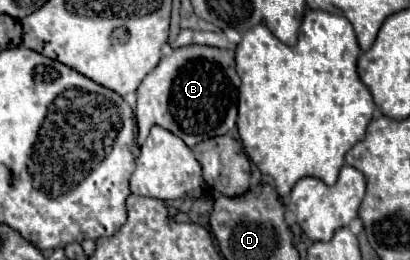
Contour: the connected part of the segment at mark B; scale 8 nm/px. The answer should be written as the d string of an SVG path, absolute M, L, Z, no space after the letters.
M206 45L174 49L170 57L160 59L158 67L146 75L136 91L138 145L143 145L154 125L178 135L188 147L230 133L236 127L238 117L238 87L240 77L234 69L234 51Z

